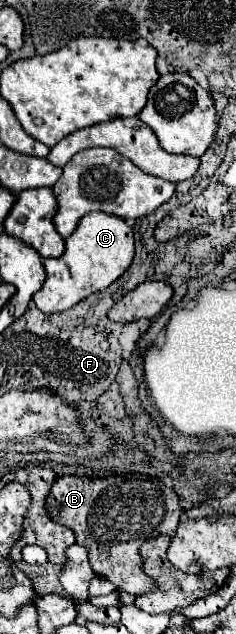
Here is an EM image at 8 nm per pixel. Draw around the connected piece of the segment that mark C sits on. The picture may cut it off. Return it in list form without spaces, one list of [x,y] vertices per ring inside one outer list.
[[[89,212],[77,226],[77,230],[65,240],[65,252],[59,258],[43,260],[47,280],[39,292],[33,294],[33,302],[37,298],[37,308],[45,314],[63,312],[77,302],[85,300],[93,292],[99,292],[111,286],[131,264],[133,260],[133,230],[119,216],[107,212]]]

